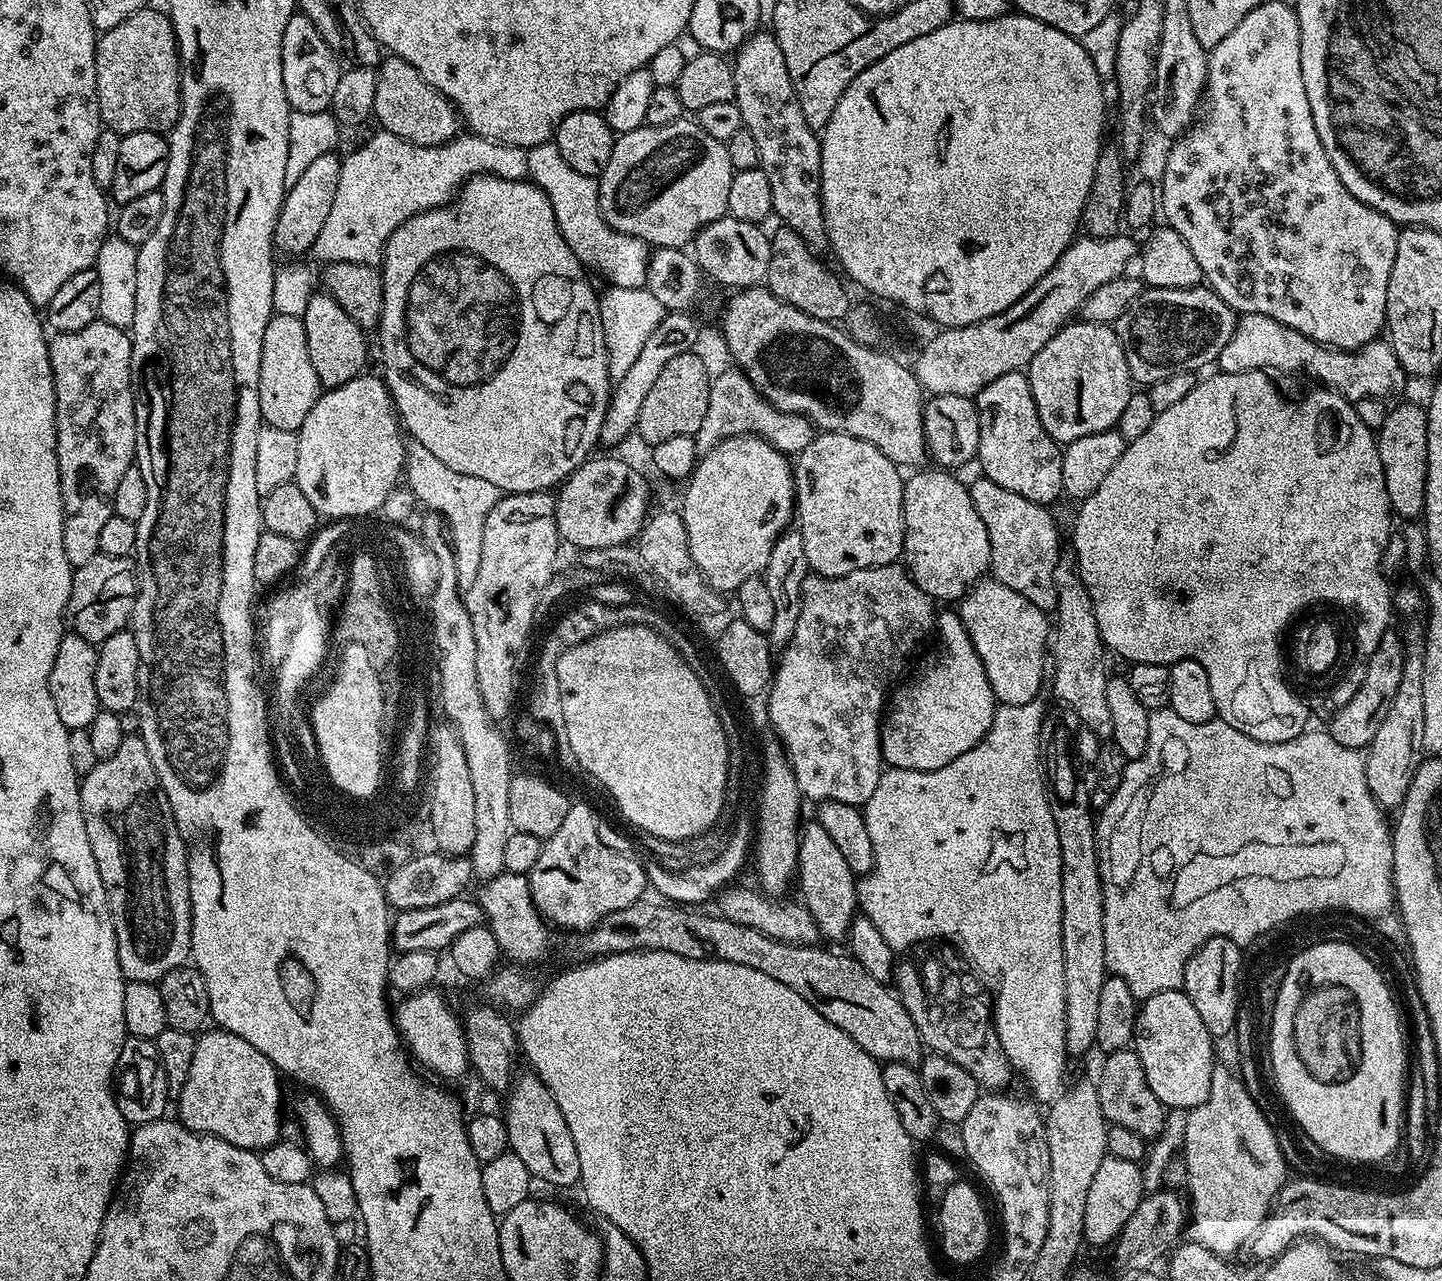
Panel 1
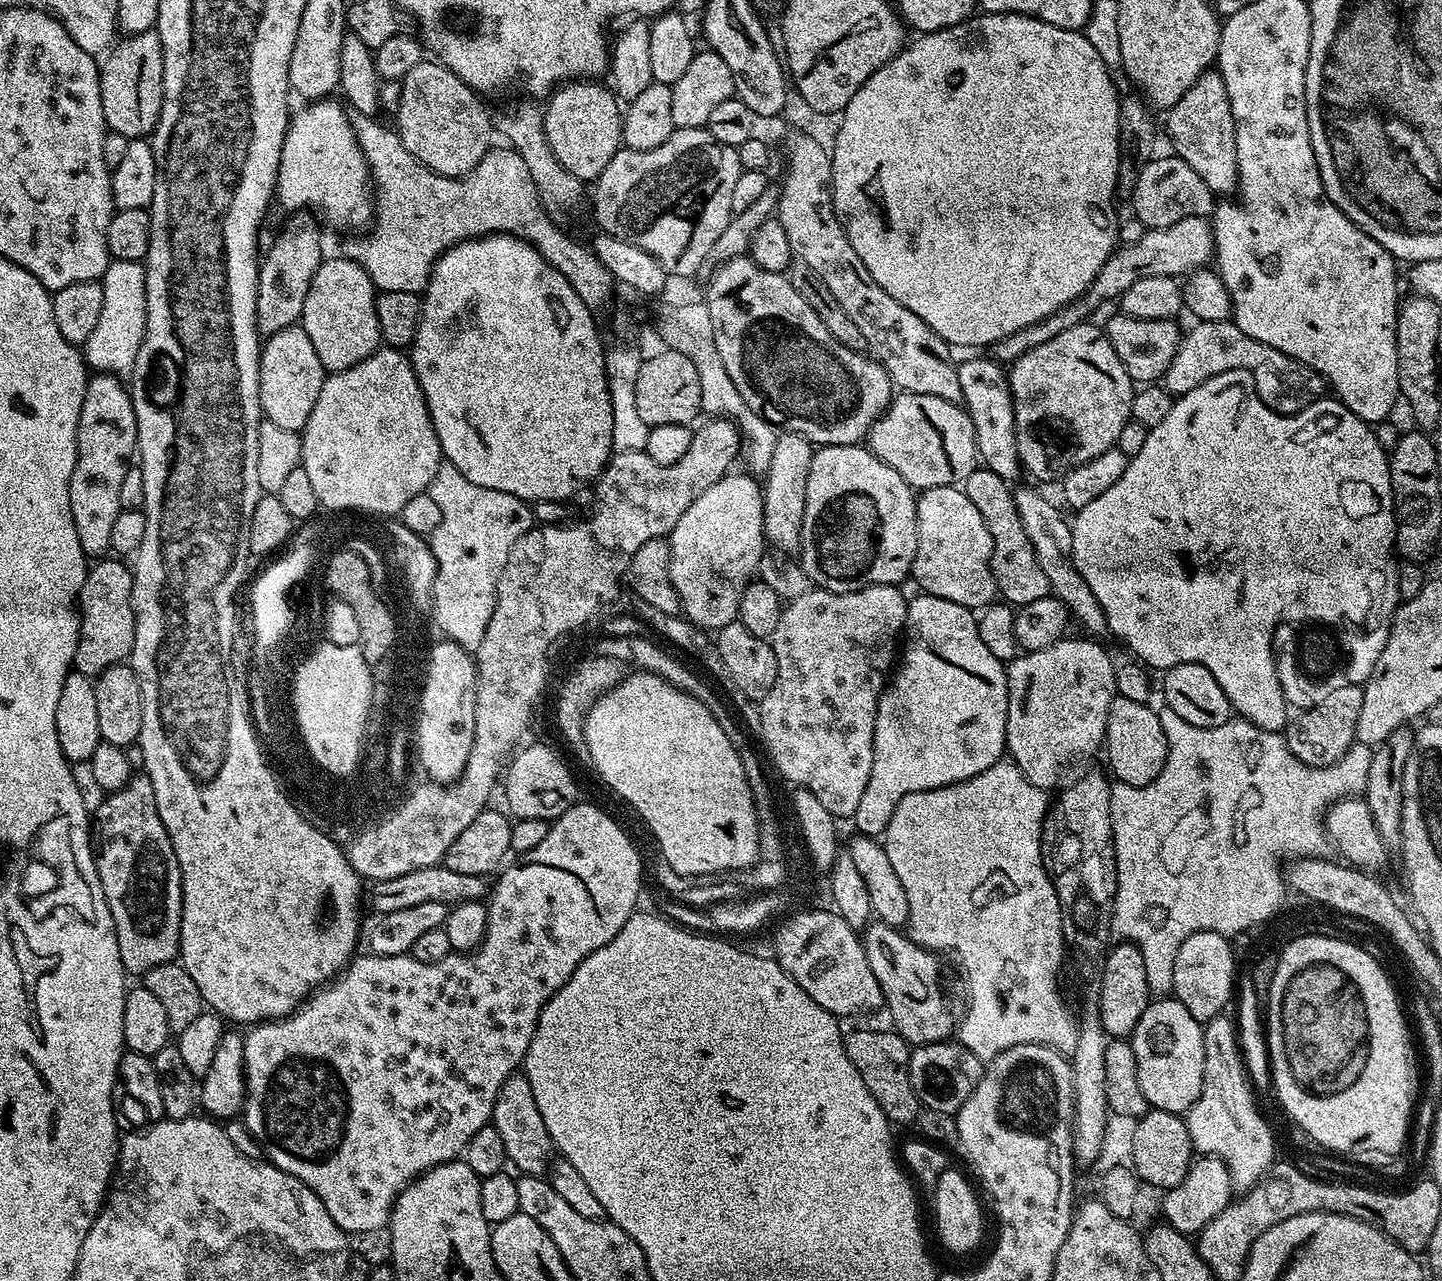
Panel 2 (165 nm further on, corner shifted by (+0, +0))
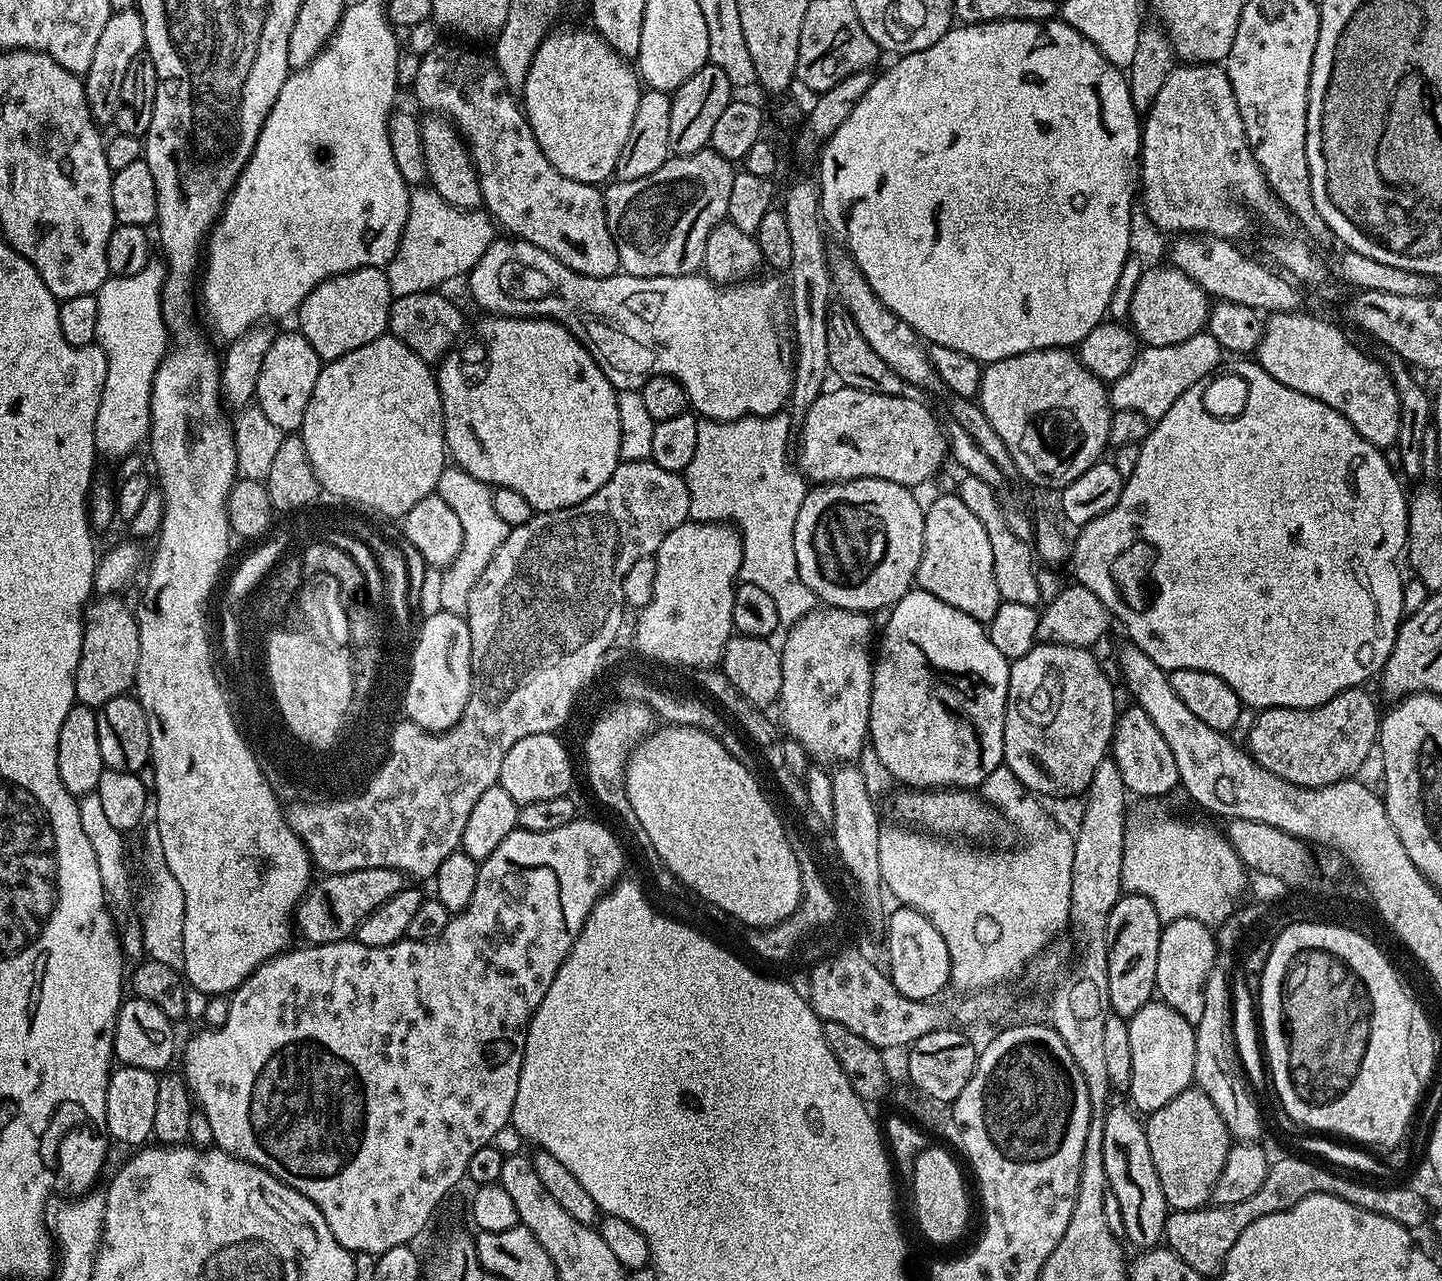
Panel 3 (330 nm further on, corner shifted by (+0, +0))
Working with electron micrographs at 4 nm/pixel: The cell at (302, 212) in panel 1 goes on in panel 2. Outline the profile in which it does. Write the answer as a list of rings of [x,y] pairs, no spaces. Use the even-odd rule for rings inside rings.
[[[301,210],[287,217],[288,225],[276,236],[268,257],[261,259],[256,274],[256,328],[261,337],[267,338],[278,330],[297,323],[302,314],[302,306],[306,306],[306,290],[310,290],[310,282],[318,270],[322,259],[320,253],[320,232],[316,229],[317,217],[311,211]]]

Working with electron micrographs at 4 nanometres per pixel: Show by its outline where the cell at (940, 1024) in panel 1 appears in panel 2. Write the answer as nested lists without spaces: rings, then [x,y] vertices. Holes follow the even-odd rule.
[[[869,923],[868,927],[863,929],[862,939],[866,961],[870,962],[870,968],[881,986],[884,995],[883,1007],[892,1015],[891,1027],[896,1033],[910,1046],[933,1044],[949,1039],[957,1031],[958,1016],[952,1013],[952,992],[948,989],[948,980],[944,977],[943,966],[940,965],[941,957],[932,949],[915,944],[911,936],[889,924]]]

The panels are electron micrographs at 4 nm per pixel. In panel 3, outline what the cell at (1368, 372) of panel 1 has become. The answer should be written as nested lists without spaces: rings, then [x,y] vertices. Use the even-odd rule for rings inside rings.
[[[1206,330],[1174,346],[1145,347],[1132,361],[1130,370],[1126,370],[1122,378],[1111,381],[1113,409],[1138,410],[1148,421],[1158,421],[1166,414],[1166,410],[1170,410],[1170,406],[1174,406],[1174,402],[1178,402],[1182,394],[1186,394],[1186,390],[1190,390],[1190,386],[1194,386],[1194,382],[1208,380],[1215,373],[1212,371],[1221,367],[1220,356],[1220,344]]]

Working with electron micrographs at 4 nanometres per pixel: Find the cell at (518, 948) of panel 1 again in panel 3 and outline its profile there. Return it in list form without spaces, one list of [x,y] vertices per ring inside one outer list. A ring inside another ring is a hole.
[[[389,868],[334,872],[320,879],[305,892],[294,913],[295,927],[299,935],[301,932],[308,939],[305,941],[309,945],[349,939],[369,914],[394,898],[394,894],[398,894],[406,886],[404,873]]]

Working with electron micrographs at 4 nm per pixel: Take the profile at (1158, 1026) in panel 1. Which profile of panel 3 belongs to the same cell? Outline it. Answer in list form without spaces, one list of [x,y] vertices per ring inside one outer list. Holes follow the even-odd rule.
[[[1153,1002],[1142,1006],[1138,1014],[1134,1014],[1128,1020],[1130,1030],[1130,1055],[1134,1065],[1134,1074],[1130,1074],[1130,1086],[1126,1090],[1127,1095],[1132,1095],[1130,1104],[1137,1113],[1151,1114],[1158,1111],[1170,1098],[1178,1098],[1182,1090],[1193,1087],[1194,1084],[1194,1042],[1196,1041],[1196,1029],[1178,1010],[1170,1010],[1162,1002]]]

